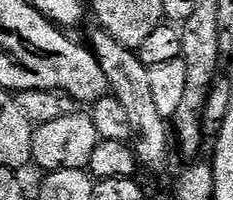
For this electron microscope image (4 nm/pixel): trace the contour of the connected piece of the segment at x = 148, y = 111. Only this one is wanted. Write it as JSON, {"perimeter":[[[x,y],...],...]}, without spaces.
{"perimeter":[[[93,28],[86,39],[92,54],[98,60],[98,68],[108,81],[108,90],[111,97],[122,104],[127,118],[130,120],[135,142],[136,160],[141,167],[144,166],[152,174],[160,174],[168,166],[168,142],[170,146],[170,122],[158,112],[154,105],[153,97],[150,96],[150,80],[148,79],[149,67],[140,63],[137,51],[131,50],[118,44],[105,30]]]}

